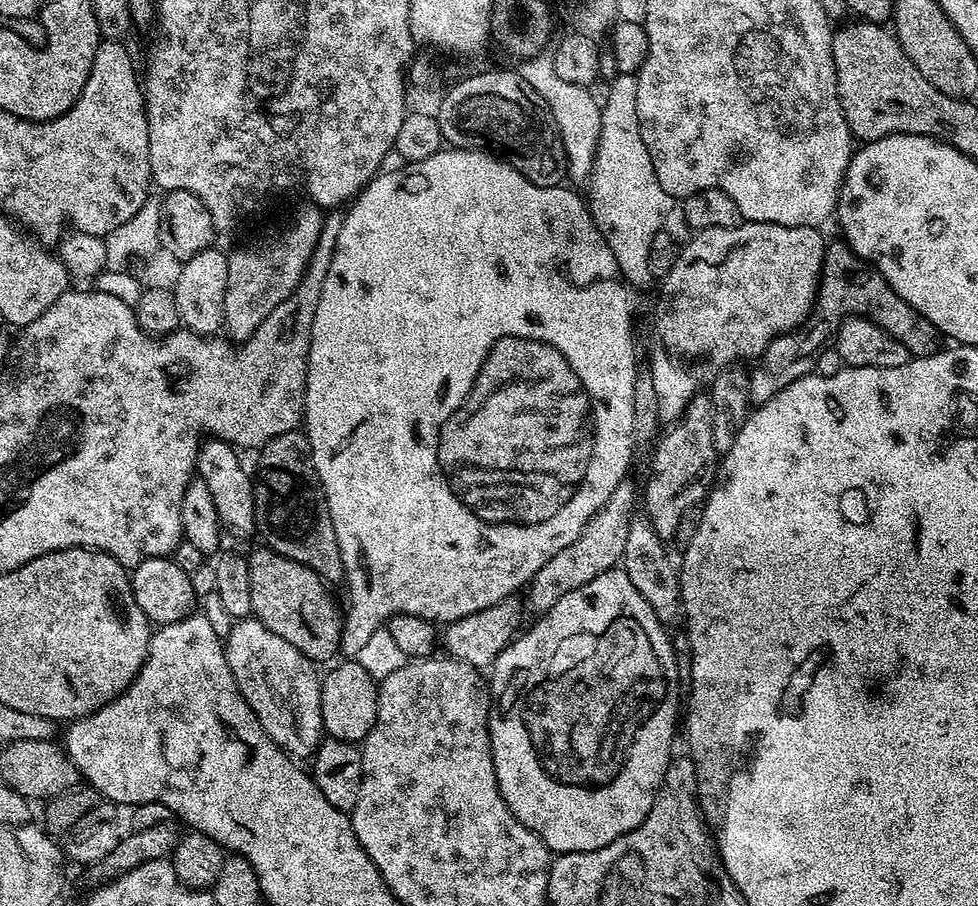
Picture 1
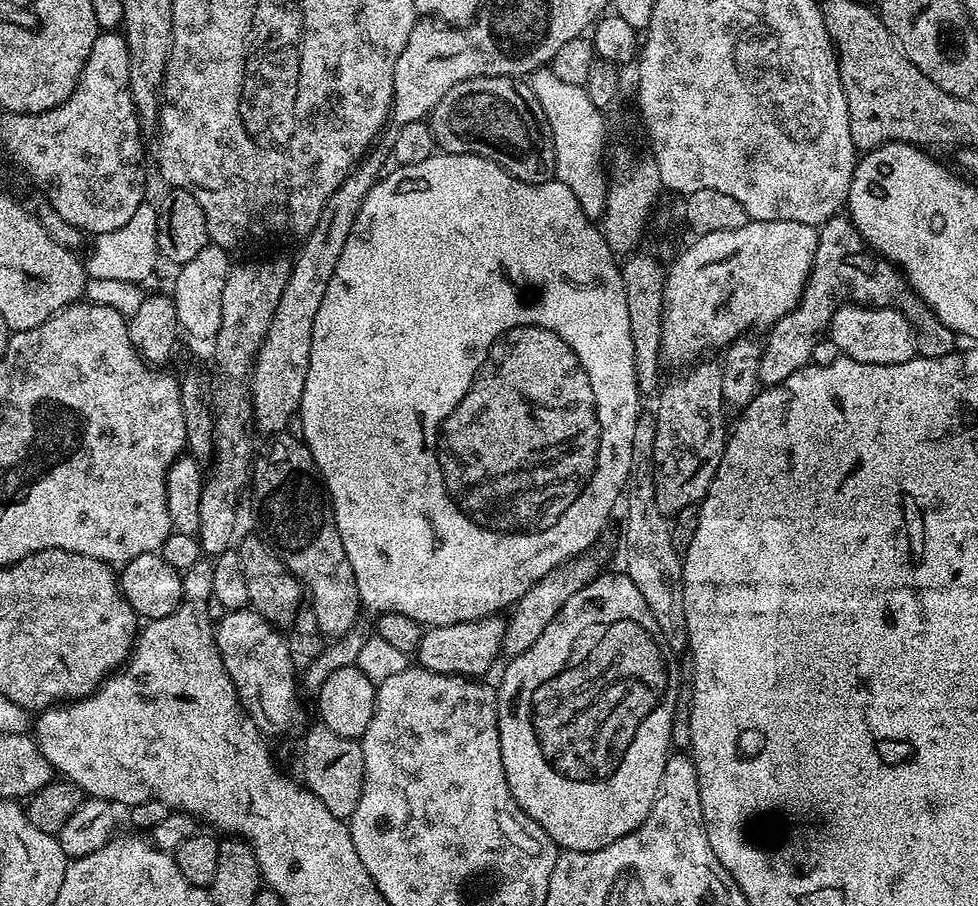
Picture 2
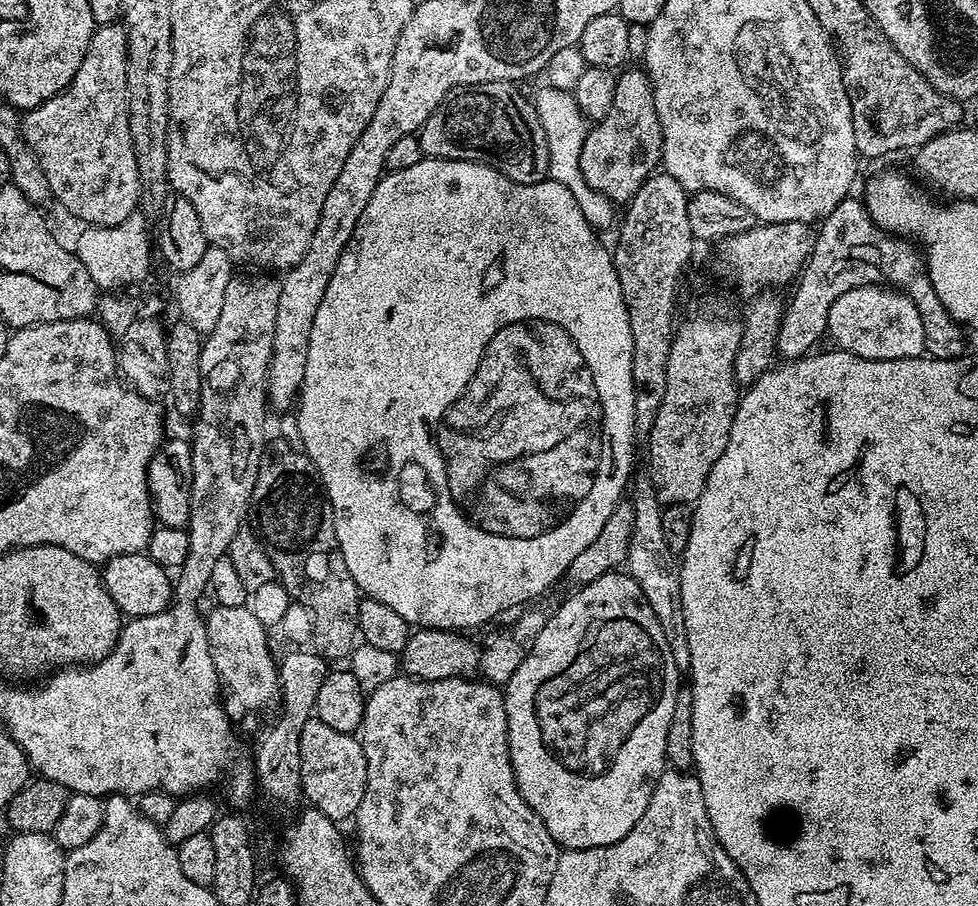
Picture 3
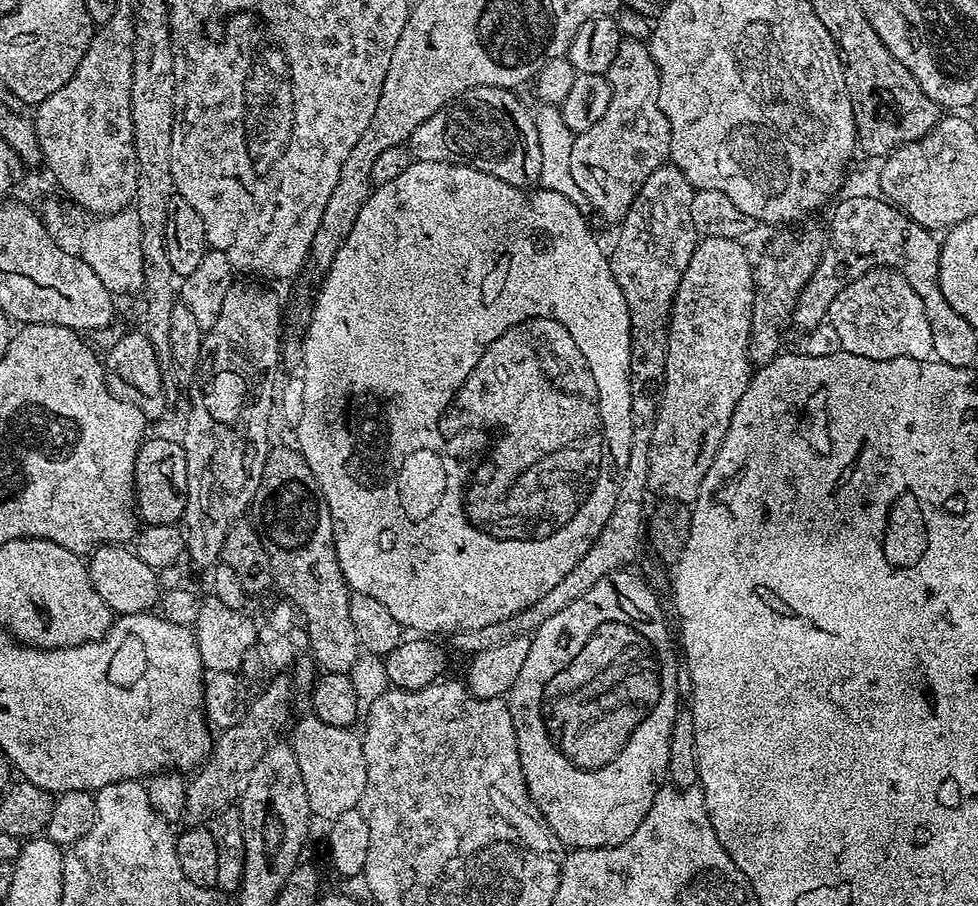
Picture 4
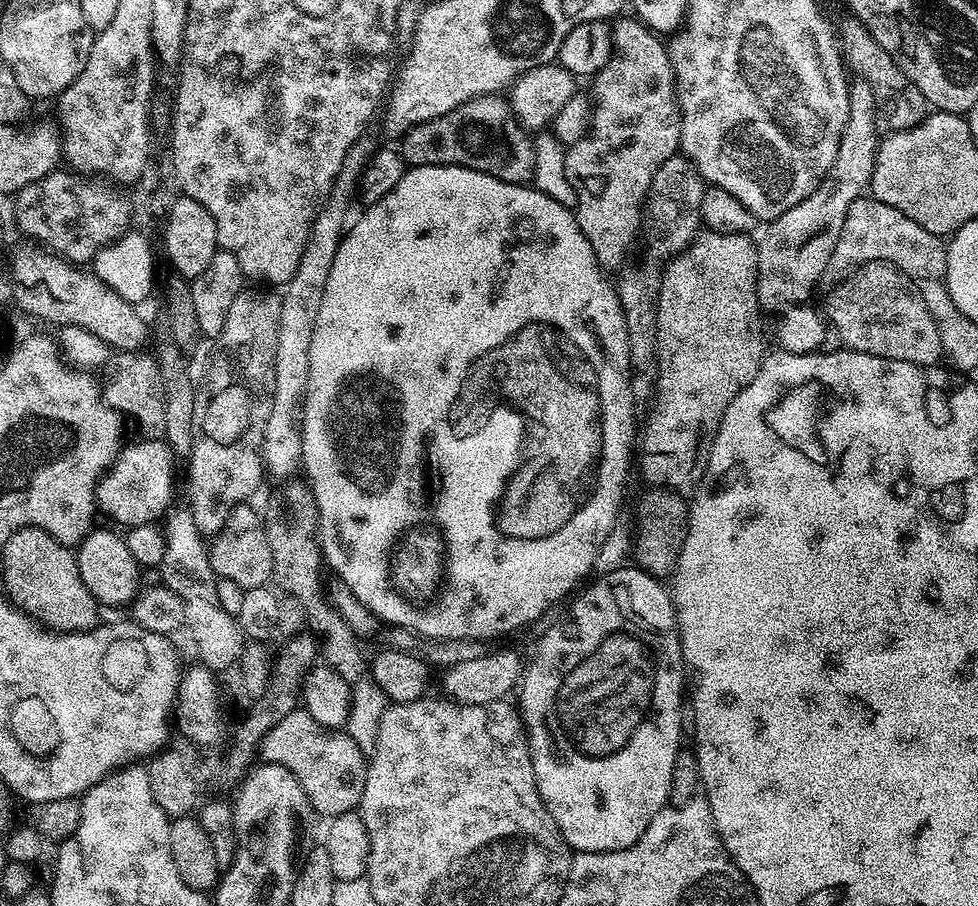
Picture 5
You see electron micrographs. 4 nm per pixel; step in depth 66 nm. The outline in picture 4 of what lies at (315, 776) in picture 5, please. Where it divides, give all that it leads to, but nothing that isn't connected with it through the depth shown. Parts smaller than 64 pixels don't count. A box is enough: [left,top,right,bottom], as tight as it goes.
[290,714,368,822]

